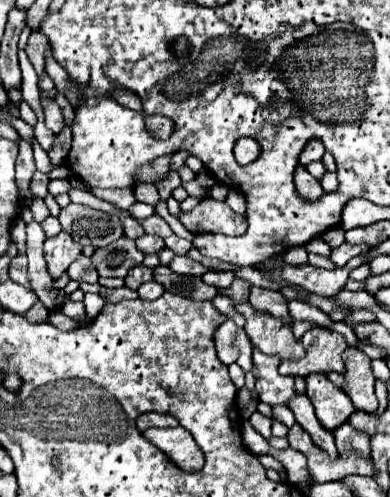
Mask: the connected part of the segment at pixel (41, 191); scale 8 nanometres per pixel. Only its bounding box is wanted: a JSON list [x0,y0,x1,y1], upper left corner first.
[31,171,51,197]

